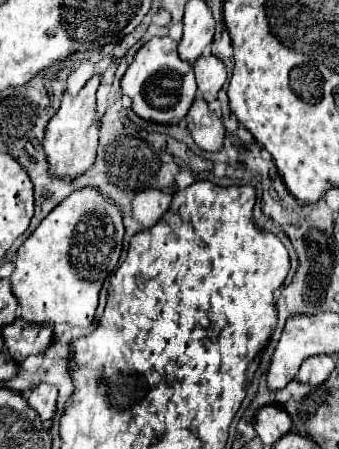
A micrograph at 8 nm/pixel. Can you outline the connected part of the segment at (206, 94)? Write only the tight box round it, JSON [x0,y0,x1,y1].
[194,55,226,103]

